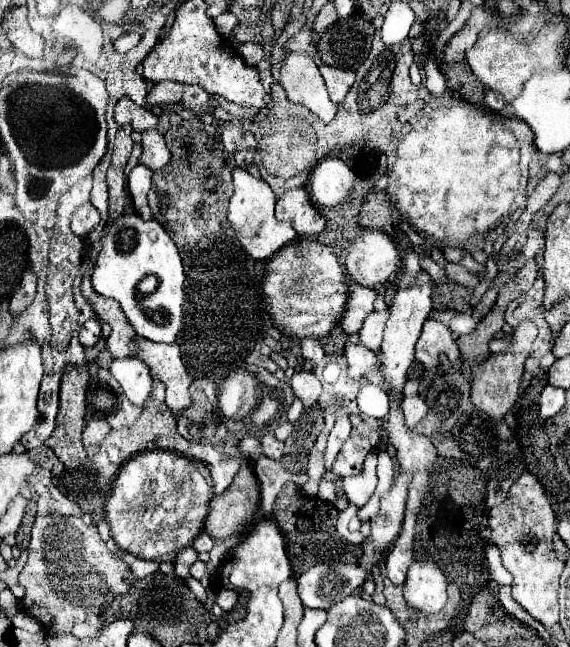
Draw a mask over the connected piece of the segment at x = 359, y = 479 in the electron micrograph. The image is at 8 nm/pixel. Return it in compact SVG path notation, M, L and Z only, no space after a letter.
M370 452L366 456L366 462L364 462L362 472L356 474L356 476L344 478L342 484L344 484L344 494L348 496L350 504L354 504L356 508L362 508L368 502L368 498L374 494L376 484L378 484L378 476L376 476L376 454Z

